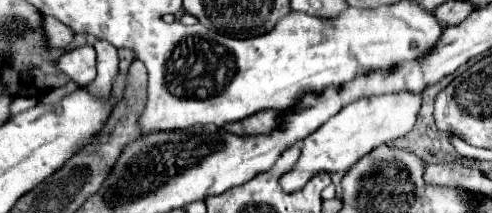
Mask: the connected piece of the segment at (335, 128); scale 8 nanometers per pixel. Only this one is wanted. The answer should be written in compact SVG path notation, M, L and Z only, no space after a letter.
M395 92L395 94L381 94L381 96L369 96L359 98L339 110L333 118L329 118L315 134L309 134L303 140L303 152L297 162L297 166L281 178L281 186L285 192L295 192L303 188L309 178L319 172L333 172L333 170L347 170L351 168L363 154L369 154L381 144L389 144L397 138L403 138L417 120L421 106L421 94L411 92Z

